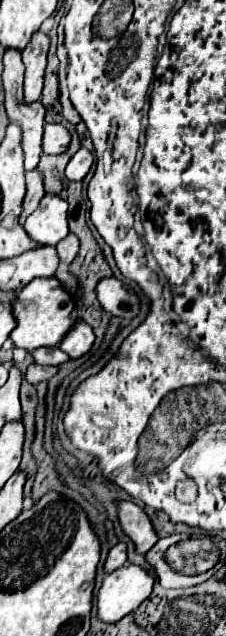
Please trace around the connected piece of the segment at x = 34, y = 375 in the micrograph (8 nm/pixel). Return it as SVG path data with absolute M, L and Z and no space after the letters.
M29 364L25 372L25 380L31 384L39 384L41 380L49 380L57 372L55 366L39 366L39 364Z

